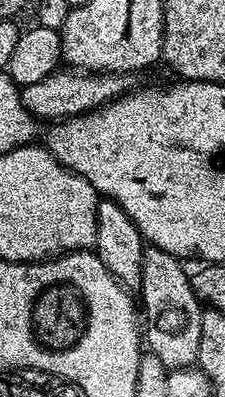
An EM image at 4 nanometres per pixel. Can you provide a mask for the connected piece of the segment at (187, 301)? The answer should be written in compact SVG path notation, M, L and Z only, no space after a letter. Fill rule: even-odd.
M149 246L142 256L142 286L139 297L145 317L145 342L148 351L161 361L168 371L192 367L197 362L201 342L203 305L196 298L190 275L178 257L160 248Z

